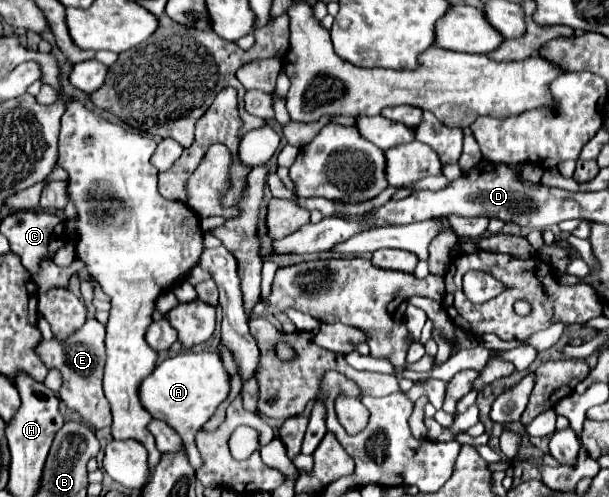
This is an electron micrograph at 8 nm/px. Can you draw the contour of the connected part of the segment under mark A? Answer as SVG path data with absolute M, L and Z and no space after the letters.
M181 352L163 360L139 386L139 400L143 408L157 420L167 422L183 440L191 466L199 470L203 466L201 454L195 446L199 428L215 414L217 406L229 394L229 376L223 370L217 352Z

